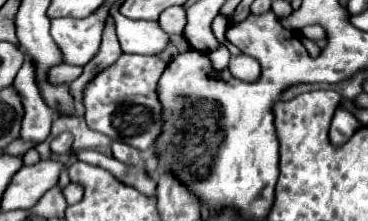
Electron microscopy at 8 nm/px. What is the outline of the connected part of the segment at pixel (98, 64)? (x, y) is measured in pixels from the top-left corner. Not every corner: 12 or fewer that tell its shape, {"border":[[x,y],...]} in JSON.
{"border":[[108,17],[98,53],[84,65],[82,75],[70,83],[80,101],[84,85],[122,55],[114,17]]}

